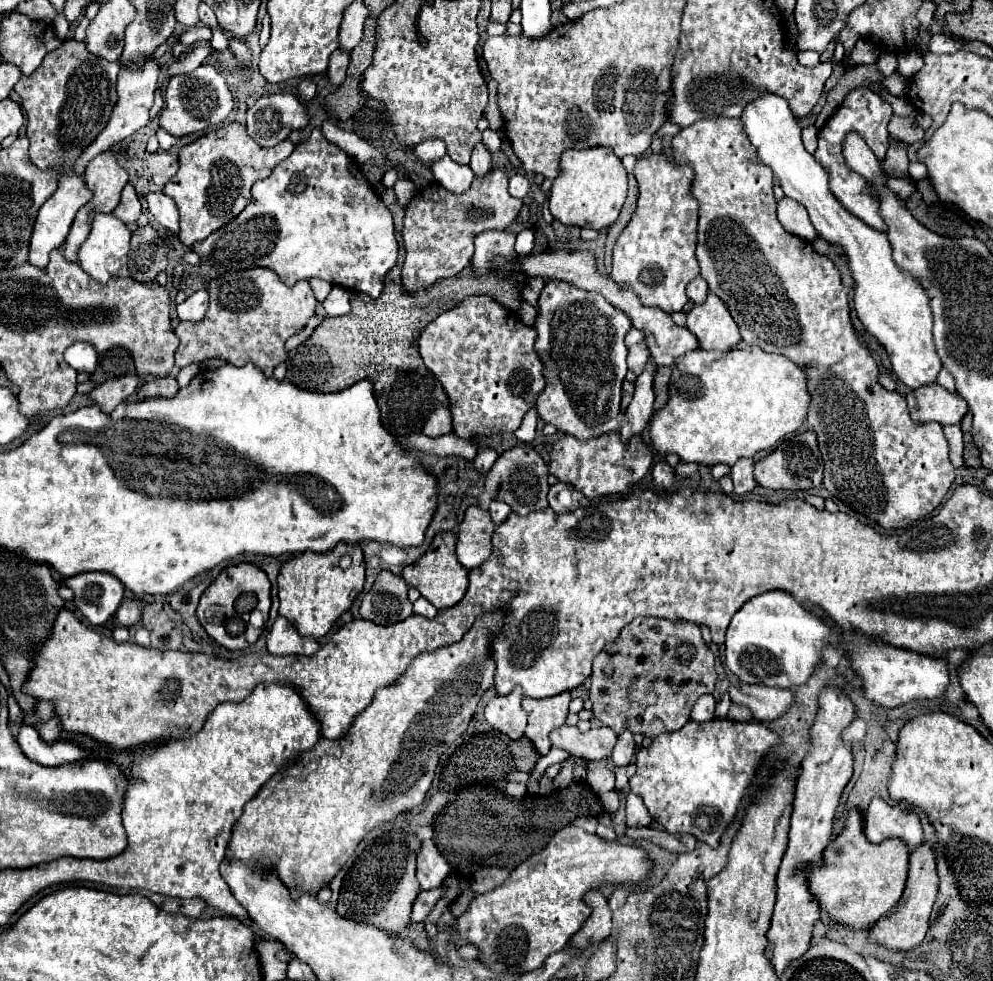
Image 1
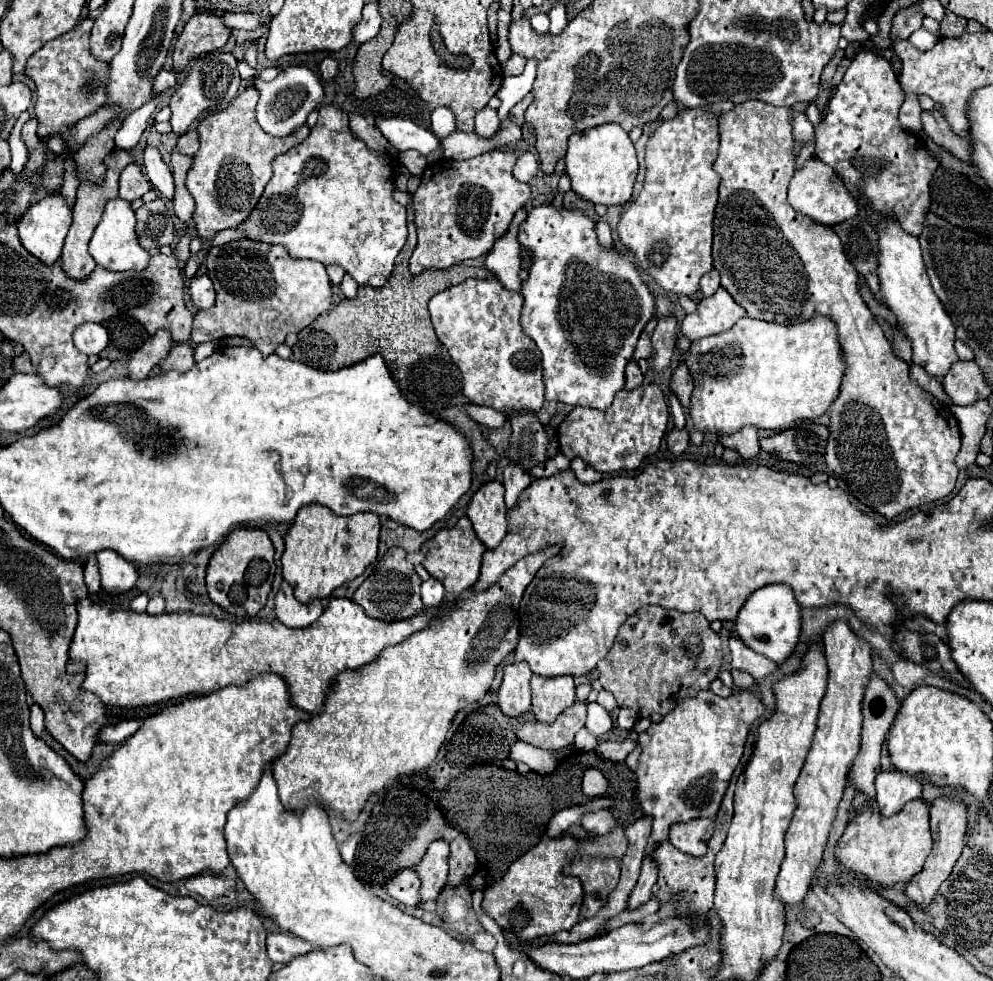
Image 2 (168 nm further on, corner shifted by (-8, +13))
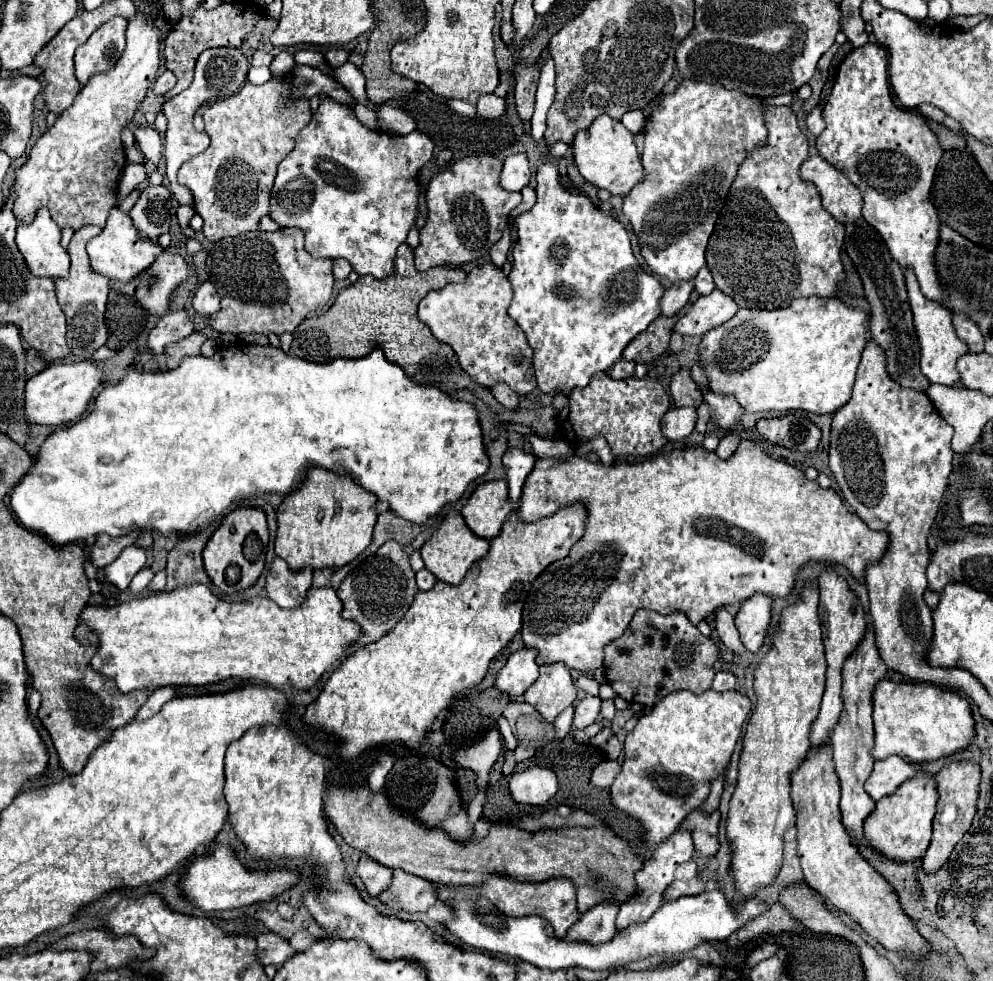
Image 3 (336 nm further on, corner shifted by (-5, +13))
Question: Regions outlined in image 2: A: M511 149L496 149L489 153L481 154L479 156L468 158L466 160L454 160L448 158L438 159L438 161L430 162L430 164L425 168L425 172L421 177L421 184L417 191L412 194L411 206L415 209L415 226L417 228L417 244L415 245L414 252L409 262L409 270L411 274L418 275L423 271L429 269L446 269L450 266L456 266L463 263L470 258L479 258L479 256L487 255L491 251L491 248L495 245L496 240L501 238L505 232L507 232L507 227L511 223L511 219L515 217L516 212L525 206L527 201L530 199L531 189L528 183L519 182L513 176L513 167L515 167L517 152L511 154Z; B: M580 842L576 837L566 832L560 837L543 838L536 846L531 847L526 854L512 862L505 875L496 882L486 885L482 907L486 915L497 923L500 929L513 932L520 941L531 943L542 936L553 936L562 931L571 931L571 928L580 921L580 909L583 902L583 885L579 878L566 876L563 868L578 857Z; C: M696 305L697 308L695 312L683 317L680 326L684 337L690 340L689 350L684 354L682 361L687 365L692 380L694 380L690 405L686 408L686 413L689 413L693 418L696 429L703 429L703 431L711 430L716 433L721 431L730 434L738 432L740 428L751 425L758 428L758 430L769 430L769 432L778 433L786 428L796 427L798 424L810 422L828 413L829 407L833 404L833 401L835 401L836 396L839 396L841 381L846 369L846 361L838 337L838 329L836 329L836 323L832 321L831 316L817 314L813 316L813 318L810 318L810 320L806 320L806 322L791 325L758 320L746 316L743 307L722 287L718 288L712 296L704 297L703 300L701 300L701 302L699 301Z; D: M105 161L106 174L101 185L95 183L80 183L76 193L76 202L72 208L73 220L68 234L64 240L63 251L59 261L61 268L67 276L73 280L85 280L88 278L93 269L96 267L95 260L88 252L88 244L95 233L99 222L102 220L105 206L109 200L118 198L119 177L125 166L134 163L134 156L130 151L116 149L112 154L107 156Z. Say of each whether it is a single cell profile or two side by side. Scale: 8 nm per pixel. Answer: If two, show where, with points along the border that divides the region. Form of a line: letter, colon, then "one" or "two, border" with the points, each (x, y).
A: one
B: one
C: two, border (745, 315), (729, 329), (690, 341)
D: one

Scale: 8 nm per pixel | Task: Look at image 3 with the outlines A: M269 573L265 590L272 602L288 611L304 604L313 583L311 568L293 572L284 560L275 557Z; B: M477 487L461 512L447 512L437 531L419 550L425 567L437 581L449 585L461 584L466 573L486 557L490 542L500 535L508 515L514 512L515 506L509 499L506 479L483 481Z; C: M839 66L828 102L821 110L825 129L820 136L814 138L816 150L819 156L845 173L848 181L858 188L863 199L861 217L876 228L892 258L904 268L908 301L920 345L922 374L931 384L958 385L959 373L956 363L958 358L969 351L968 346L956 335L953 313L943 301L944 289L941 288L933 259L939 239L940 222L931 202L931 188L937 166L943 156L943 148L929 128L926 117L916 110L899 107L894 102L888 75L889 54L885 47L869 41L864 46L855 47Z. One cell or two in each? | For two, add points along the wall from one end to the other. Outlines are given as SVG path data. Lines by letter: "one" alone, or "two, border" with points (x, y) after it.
A: one
B: two, border (461, 512), (465, 523), (477, 535), (489, 542)
C: two, border (904, 268), (909, 268), (913, 272), (921, 291), (925, 295), (945, 305)

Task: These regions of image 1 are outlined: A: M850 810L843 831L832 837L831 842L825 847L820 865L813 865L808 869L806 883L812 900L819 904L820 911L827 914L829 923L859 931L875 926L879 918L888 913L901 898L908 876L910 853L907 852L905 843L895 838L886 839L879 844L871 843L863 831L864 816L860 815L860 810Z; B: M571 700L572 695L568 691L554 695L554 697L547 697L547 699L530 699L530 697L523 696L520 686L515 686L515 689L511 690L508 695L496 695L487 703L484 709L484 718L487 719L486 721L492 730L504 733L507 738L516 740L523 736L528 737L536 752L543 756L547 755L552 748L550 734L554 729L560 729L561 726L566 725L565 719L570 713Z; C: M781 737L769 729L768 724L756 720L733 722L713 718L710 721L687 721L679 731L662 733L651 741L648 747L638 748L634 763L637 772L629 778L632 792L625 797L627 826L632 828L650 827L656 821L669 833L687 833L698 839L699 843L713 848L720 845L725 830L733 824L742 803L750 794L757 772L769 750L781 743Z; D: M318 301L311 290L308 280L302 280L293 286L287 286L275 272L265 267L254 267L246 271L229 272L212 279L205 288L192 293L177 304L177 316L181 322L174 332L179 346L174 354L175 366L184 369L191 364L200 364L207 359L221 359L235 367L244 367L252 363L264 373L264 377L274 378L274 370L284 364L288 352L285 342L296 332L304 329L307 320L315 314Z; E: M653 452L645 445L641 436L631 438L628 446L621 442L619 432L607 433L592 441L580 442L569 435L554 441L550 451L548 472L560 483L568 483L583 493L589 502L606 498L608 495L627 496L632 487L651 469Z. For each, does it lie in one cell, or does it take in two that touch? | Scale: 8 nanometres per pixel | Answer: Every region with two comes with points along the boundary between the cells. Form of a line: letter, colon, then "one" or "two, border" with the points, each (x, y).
A: one
B: two, border (524, 697), (521, 700), (521, 708), (527, 717), (524, 729), (525, 735)
C: two, border (632, 792), (642, 799), (647, 812), (654, 820)
D: two, border (205, 287), (209, 300), (202, 318), (195, 321), (181, 321)
E: one

